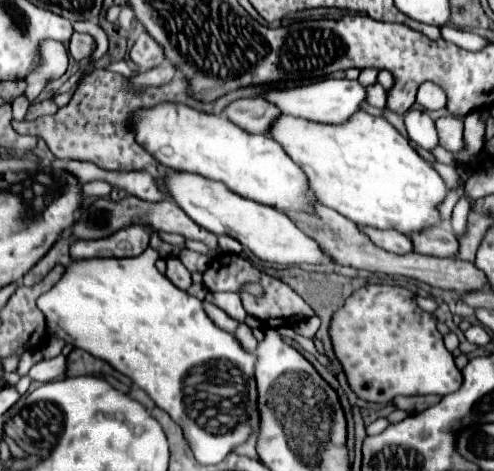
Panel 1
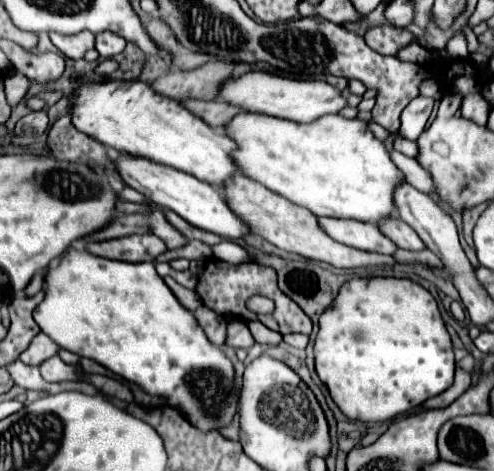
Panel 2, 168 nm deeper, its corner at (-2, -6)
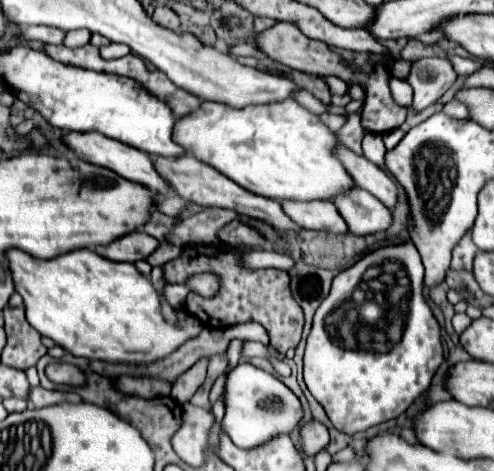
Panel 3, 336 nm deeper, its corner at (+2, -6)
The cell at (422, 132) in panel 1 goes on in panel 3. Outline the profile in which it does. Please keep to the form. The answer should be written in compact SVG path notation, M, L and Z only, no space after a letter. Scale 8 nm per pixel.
M423 58L413 62L407 82L413 86L413 112L423 112L437 102L457 80L447 58Z

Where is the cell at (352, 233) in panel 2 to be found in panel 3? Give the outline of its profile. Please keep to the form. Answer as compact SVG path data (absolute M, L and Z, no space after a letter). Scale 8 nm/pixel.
M283 200L283 210L287 210L287 216L301 224L307 230L327 232L327 234L349 234L349 228L341 214L337 212L335 204L327 202L315 202L315 204L303 204L293 200Z

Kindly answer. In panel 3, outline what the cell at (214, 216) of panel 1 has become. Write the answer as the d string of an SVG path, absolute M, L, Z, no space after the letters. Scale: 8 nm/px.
M69 132L65 136L65 142L67 146L85 162L91 162L91 164L97 164L97 166L103 166L103 168L109 168L113 170L115 174L119 174L121 178L125 180L131 180L135 184L141 184L145 188L149 188L151 192L159 194L159 196L167 196L171 190L169 190L169 184L167 180L155 170L155 162L151 156L147 156L147 152L139 152L123 142L117 142L117 140L111 140L107 136L99 136L99 132L87 132L87 134L81 134L81 132Z

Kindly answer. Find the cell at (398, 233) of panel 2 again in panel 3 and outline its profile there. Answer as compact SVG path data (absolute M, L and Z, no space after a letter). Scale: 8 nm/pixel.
M355 188L351 196L345 196L343 200L335 202L339 214L343 216L343 220L347 220L347 226L357 236L385 232L393 224L391 212L367 190Z

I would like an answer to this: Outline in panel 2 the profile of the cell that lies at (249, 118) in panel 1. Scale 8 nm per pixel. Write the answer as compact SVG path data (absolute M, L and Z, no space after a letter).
M219 98L203 100L203 102L201 100L183 100L183 106L191 114L199 116L205 124L209 124L215 130L221 130L235 114L241 112L241 108L231 106L231 104L227 104L227 102L219 100Z

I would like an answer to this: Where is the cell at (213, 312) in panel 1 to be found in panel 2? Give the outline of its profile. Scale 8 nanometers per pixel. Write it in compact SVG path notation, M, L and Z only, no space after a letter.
M201 305L194 311L199 326L203 328L205 336L215 344L215 346L223 346L225 342L225 334L227 334L227 322L222 316L219 316L213 310Z

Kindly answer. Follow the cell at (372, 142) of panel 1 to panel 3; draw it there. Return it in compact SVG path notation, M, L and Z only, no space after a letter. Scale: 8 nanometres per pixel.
M295 100L241 110L219 102L203 102L199 112L179 118L175 138L191 156L219 168L219 172L239 186L265 198L331 202L355 188L351 174L337 158L337 146L341 146L339 136Z

